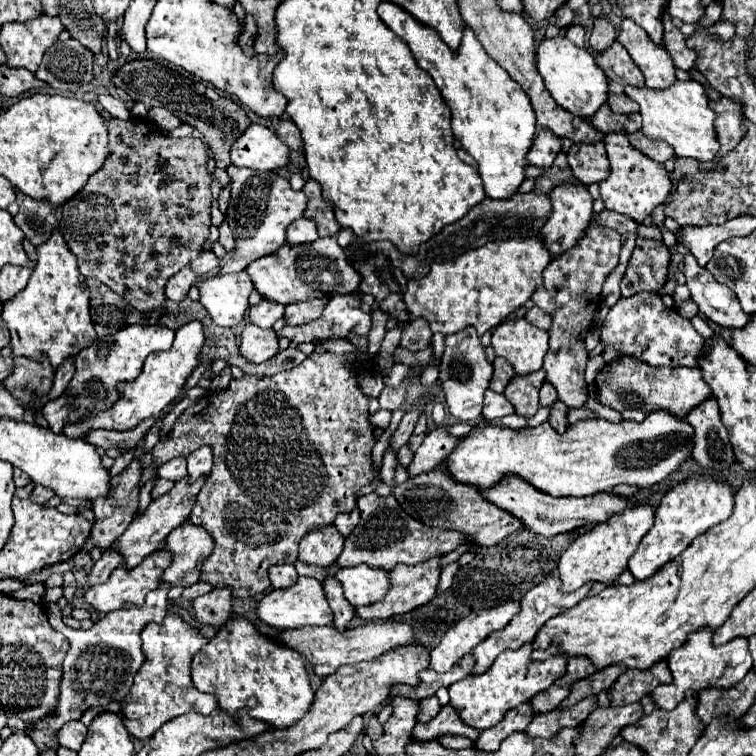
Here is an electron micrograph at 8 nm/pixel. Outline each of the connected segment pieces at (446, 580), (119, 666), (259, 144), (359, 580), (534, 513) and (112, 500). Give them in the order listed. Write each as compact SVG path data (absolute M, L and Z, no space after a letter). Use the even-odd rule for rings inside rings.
M457 561L447 565L442 571L440 575L440 581L437 587L436 595L447 590L453 583L453 578L458 571Z
M161 584L157 590L147 594L143 608L123 608L105 614L99 622L95 622L89 630L73 630L63 624L59 606L49 602L47 604L47 616L51 620L51 626L65 634L71 642L71 648L63 662L63 680L61 680L61 692L59 692L59 704L55 706L55 712L47 716L47 720L39 720L39 724L27 724L29 738L37 744L39 752L45 750L59 750L57 730L63 728L63 724L71 720L79 720L83 712L107 706L109 702L123 702L133 686L133 678L139 672L145 656L141 650L141 630L149 622L161 622L167 614L167 592L169 586Z
M251 124L245 134L231 148L231 162L259 172L273 172L285 168L291 152L275 136L275 132L261 124Z
M365 564L353 568L341 568L335 578L345 590L345 598L351 606L367 606L381 600L389 588L389 572L369 568Z
M511 476L509 480L503 480L497 486L483 490L483 496L487 500L491 500L493 504L497 504L499 508L517 516L519 520L523 520L523 524L529 530L533 530L535 534L541 534L541 536L555 536L555 534L571 532L573 528L607 522L611 518L611 514L619 514L625 508L633 506L629 502L629 498L617 496L611 492L599 492L599 494L591 494L585 498L573 498L573 496L571 498L569 496L567 498L553 498L549 494L537 492L535 488L531 488L531 484L527 484L525 480L519 480L517 476Z
M137 458L131 460L131 464L117 474L115 478L111 478L109 482L109 494L107 496L99 496L99 500L95 500L93 504L93 514L97 518L97 522L93 524L93 530L83 546L85 552L89 552L93 546L107 550L117 536L123 534L123 530L131 524L131 520L135 518L135 510L137 510L137 502L139 502L139 478L141 478L141 464Z

